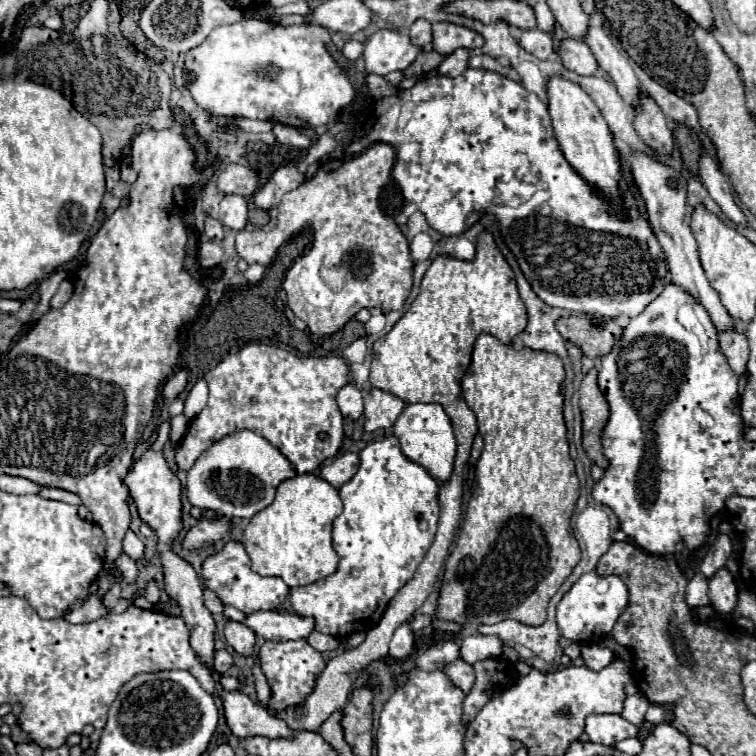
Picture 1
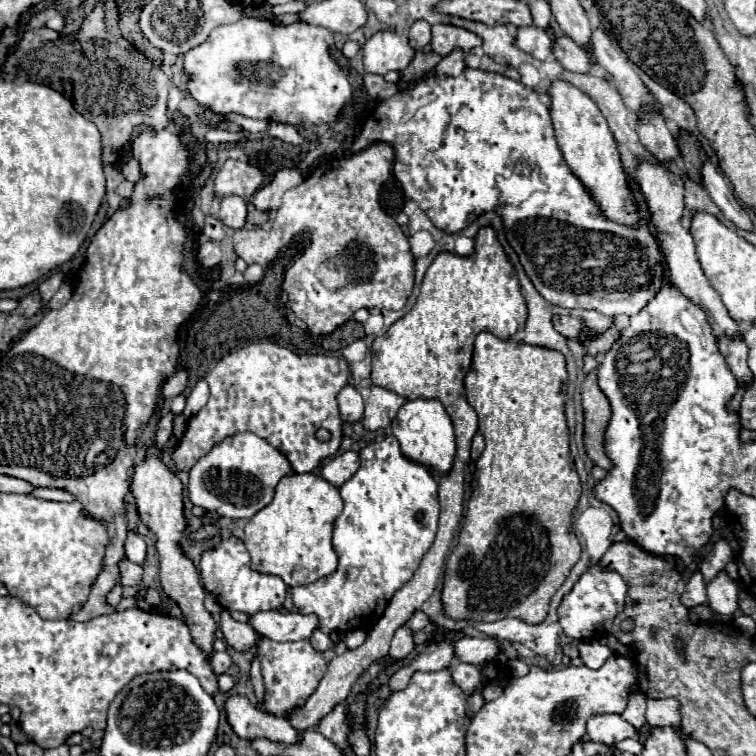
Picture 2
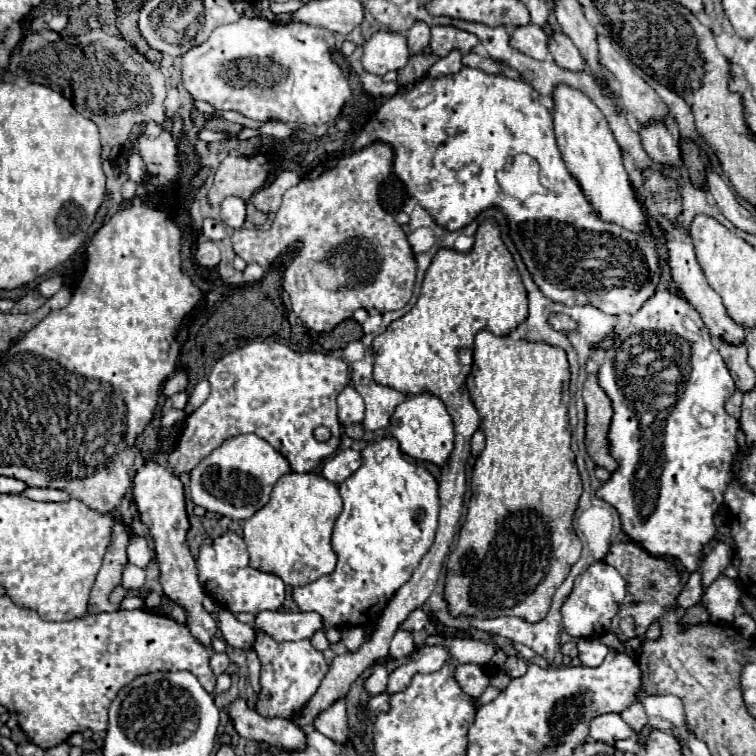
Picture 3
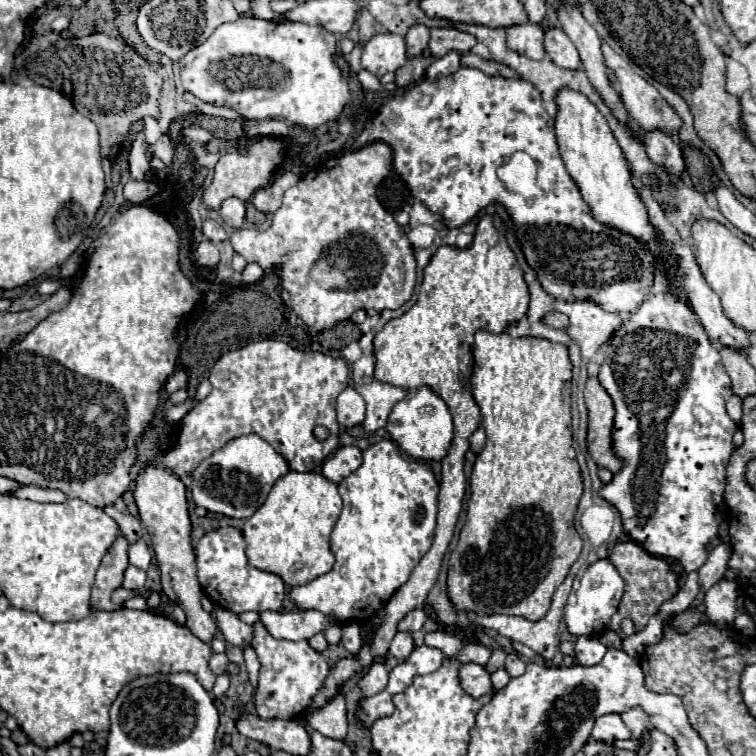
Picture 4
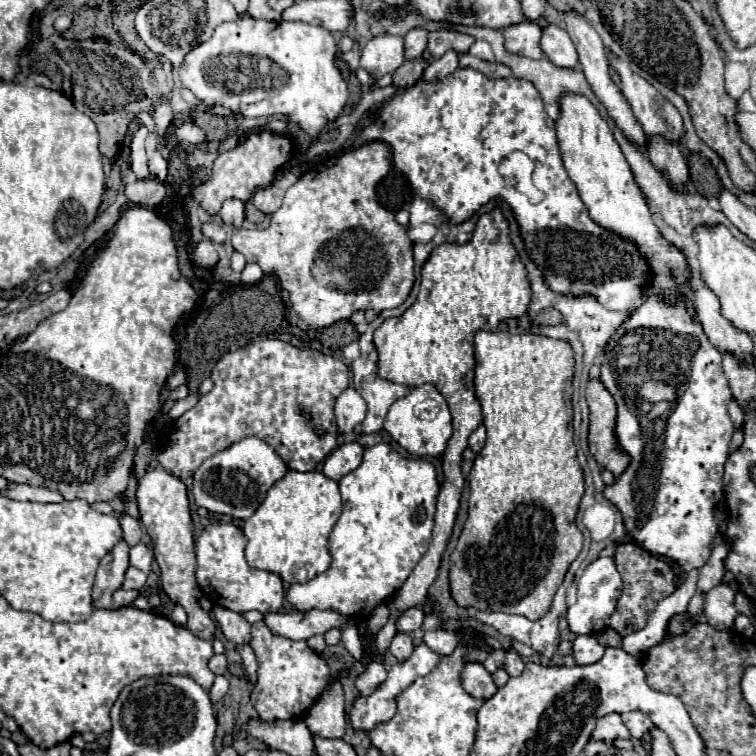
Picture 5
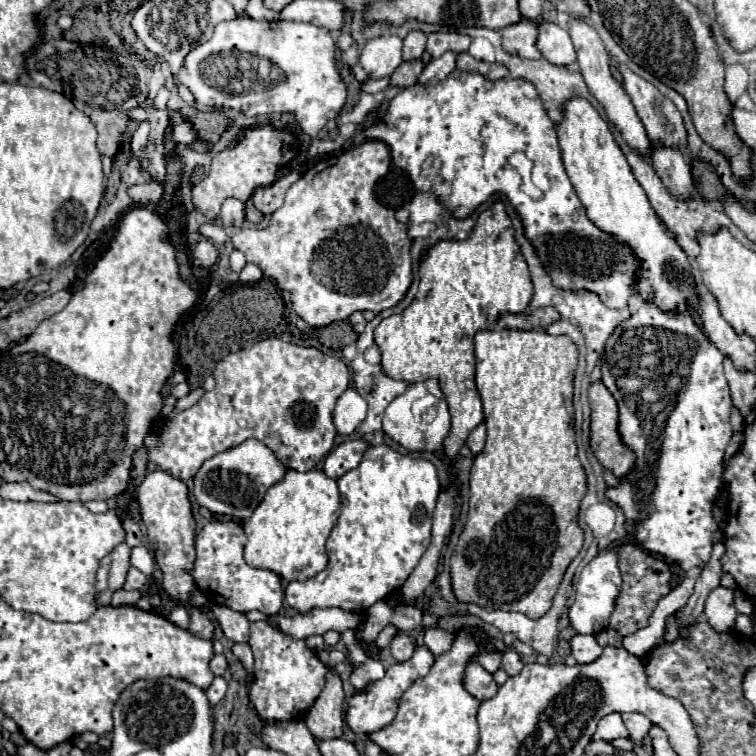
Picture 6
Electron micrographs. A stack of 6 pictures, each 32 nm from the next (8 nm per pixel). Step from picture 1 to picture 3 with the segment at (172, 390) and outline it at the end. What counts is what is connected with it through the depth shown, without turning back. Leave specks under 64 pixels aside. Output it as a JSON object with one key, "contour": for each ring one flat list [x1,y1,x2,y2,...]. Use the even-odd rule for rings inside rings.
{"contour":[[178,370,174,376,170,376,170,378,166,380,166,384,164,384,164,396,170,398,170,396,186,390,186,384,188,384,186,372,184,372,184,370]]}

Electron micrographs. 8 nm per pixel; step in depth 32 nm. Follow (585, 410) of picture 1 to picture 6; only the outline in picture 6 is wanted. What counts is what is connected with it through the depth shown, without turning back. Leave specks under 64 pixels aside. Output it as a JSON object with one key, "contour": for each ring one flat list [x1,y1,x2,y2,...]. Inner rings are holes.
{"contour":[[592,382,588,388,588,402,592,408,590,450,606,470,610,470,616,478,622,478,632,468,634,454,618,436,616,400,602,382]]}

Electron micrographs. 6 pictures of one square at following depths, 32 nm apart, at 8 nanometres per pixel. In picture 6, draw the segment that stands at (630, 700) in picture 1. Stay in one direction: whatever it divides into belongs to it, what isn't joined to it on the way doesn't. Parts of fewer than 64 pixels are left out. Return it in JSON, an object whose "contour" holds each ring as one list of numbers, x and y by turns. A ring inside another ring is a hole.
{"contour":[[638,712,622,714,622,720,624,720,624,724,626,724,628,732,630,732,630,738,636,740,636,742,642,740,648,734,648,730,652,728,652,722,644,714,638,714]]}

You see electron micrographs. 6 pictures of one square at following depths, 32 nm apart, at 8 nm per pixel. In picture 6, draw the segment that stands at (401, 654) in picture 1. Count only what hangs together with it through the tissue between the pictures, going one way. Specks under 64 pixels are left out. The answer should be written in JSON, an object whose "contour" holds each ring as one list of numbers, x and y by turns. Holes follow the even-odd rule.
{"contour":[[398,634,392,644,390,644,390,650,392,650,392,656,398,660,398,662,404,662,412,656,414,652,414,644,412,640,406,636,406,634]]}

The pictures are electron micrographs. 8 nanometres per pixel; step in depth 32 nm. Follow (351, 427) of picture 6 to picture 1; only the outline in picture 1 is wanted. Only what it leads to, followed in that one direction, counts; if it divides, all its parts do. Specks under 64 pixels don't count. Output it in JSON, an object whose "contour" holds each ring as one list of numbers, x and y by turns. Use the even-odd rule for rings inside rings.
{"contour":[[346,384,338,396,338,406,340,406,340,412,344,418,350,418,350,420,358,420,362,416,362,392,354,386,354,384]]}

